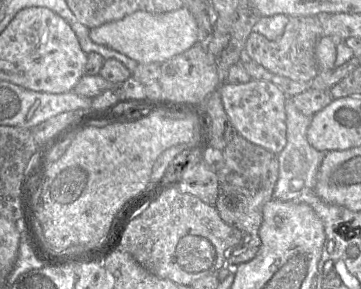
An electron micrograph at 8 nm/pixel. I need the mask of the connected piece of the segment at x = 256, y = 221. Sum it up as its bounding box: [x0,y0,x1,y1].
[215,131,279,265]

